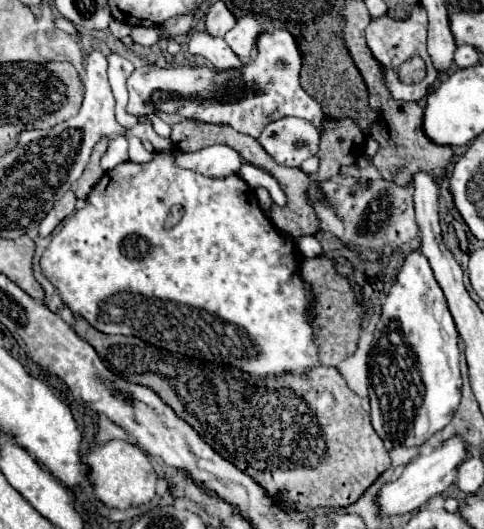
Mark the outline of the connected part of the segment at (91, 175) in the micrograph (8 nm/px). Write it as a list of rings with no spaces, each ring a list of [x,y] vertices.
[[[103,137],[103,139],[97,143],[97,147],[93,147],[91,161],[89,161],[89,165],[85,167],[85,171],[83,171],[83,175],[79,177],[79,181],[75,183],[75,195],[77,195],[79,199],[85,199],[85,197],[89,195],[89,191],[91,191],[91,189],[99,183],[99,179],[105,175],[105,171],[99,167],[99,159],[101,159],[101,155],[105,153],[107,145],[109,145],[109,139]]]

